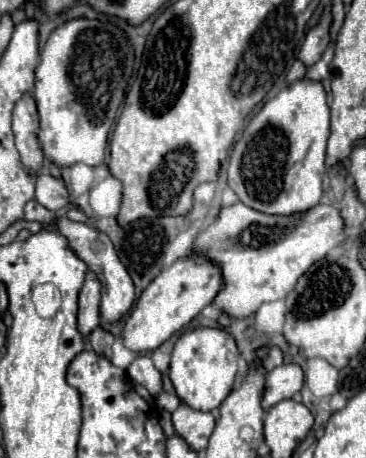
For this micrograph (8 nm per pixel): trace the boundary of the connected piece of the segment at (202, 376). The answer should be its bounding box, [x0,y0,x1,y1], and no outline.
[170,328,238,412]

